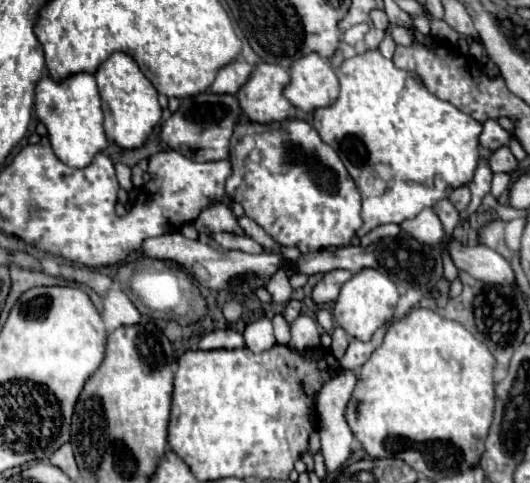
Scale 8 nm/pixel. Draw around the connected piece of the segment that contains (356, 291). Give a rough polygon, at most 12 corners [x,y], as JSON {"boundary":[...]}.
{"boundary":[[362,269],[334,305],[350,337],[370,341],[394,313],[396,285]]}

